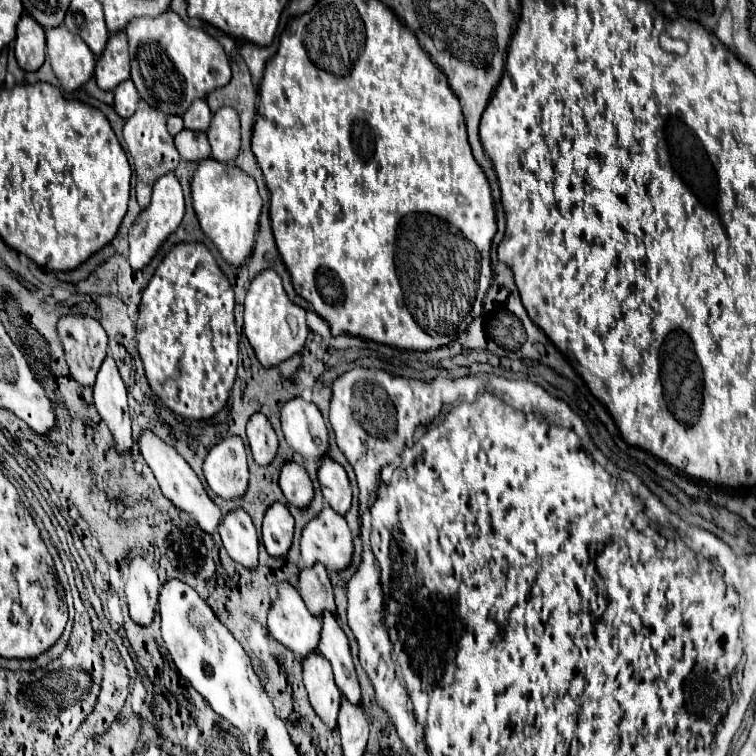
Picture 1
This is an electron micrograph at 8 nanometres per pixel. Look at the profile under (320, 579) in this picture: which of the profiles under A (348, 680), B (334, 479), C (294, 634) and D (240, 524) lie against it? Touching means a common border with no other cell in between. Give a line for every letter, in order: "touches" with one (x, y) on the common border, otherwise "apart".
A: touches (329, 611)
B: apart
C: touches (305, 604)
D: apart

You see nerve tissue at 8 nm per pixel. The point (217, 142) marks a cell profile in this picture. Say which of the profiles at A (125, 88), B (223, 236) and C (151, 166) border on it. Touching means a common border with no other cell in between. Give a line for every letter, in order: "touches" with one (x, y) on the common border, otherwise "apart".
A: apart
B: touches (220, 161)
C: apart

